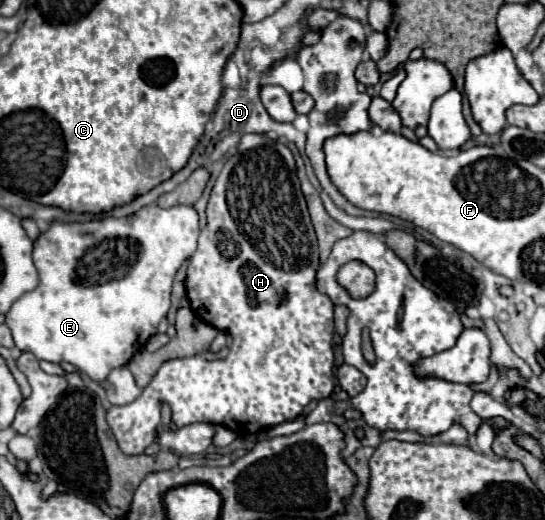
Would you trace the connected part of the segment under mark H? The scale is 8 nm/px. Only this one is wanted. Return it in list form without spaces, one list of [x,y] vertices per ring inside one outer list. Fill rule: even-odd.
[[[263,133],[245,135],[237,153],[227,159],[215,181],[207,205],[207,225],[199,235],[197,251],[189,259],[185,279],[193,313],[215,329],[229,333],[233,337],[231,351],[225,359],[213,361],[207,361],[201,355],[165,361],[153,381],[135,401],[109,407],[107,423],[121,451],[125,455],[143,455],[145,449],[155,441],[161,403],[171,407],[175,425],[205,421],[223,425],[237,435],[249,435],[295,419],[311,399],[327,399],[335,387],[331,379],[331,339],[335,329],[331,299],[321,295],[315,287],[317,267],[317,237],[307,213],[305,197],[301,193],[297,165],[291,149]]]

